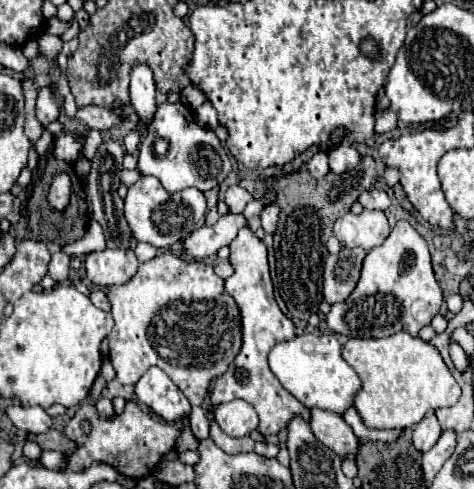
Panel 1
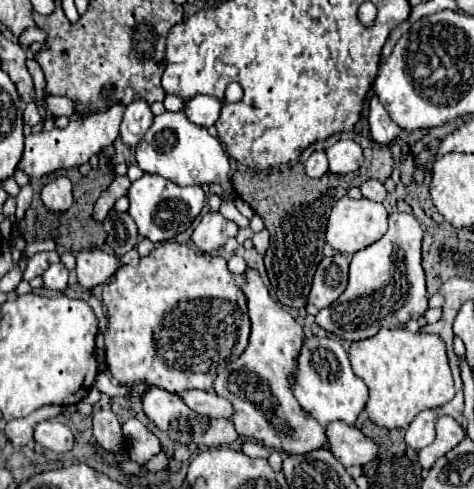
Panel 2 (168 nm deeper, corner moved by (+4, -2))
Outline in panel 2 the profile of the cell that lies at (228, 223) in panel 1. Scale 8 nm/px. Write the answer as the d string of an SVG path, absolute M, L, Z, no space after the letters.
M206 213L192 233L192 243L204 253L214 253L224 247L230 237L236 235L238 225L234 221L224 219L220 213Z

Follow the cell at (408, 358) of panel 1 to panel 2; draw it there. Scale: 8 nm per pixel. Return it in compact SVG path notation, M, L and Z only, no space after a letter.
M380 329L374 337L352 343L348 355L352 371L370 391L366 413L380 427L408 427L420 411L438 409L454 397L452 373L438 335L410 333L408 329Z

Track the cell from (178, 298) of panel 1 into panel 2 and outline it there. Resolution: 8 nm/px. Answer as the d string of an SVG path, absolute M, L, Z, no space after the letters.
M176 241L156 245L156 249L148 257L140 259L136 267L120 267L120 271L104 283L102 297L110 313L104 343L106 365L112 377L122 385L148 383L174 393L188 389L208 391L218 375L218 365L232 363L248 345L250 319L246 313L246 297L240 291L242 283L244 277L232 275L224 257L208 253L196 255L188 245L180 245Z

